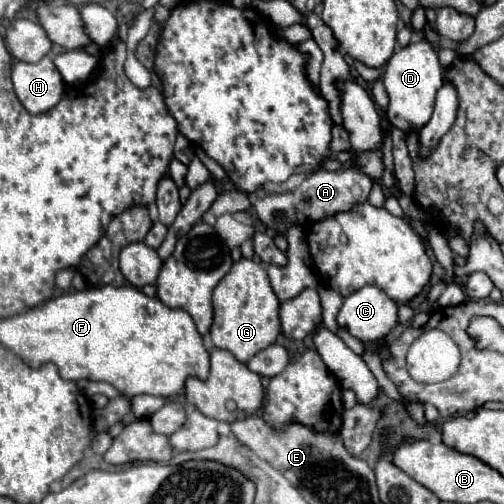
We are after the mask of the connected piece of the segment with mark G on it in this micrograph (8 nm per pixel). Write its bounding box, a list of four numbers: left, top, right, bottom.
[210,259,280,363]

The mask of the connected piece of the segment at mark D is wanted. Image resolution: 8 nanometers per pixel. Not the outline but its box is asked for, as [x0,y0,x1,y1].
[382,41,442,133]

